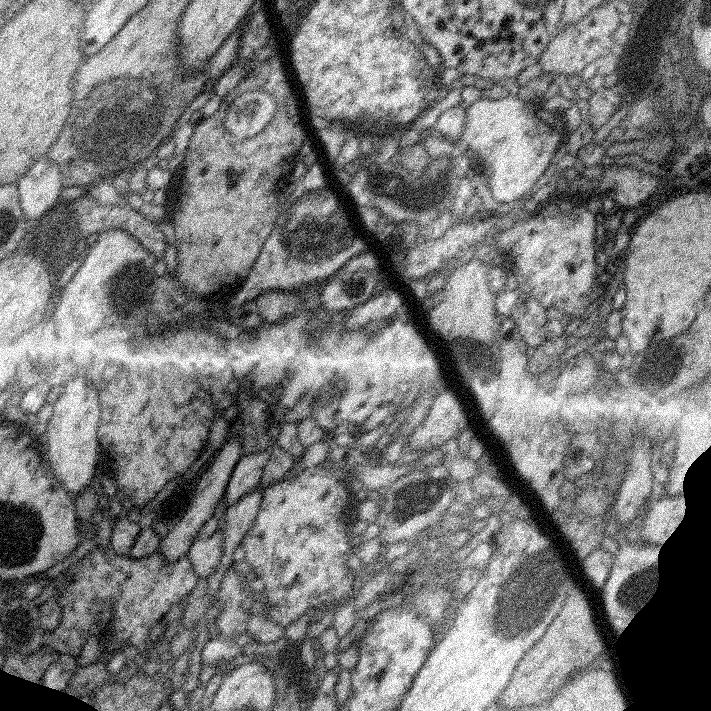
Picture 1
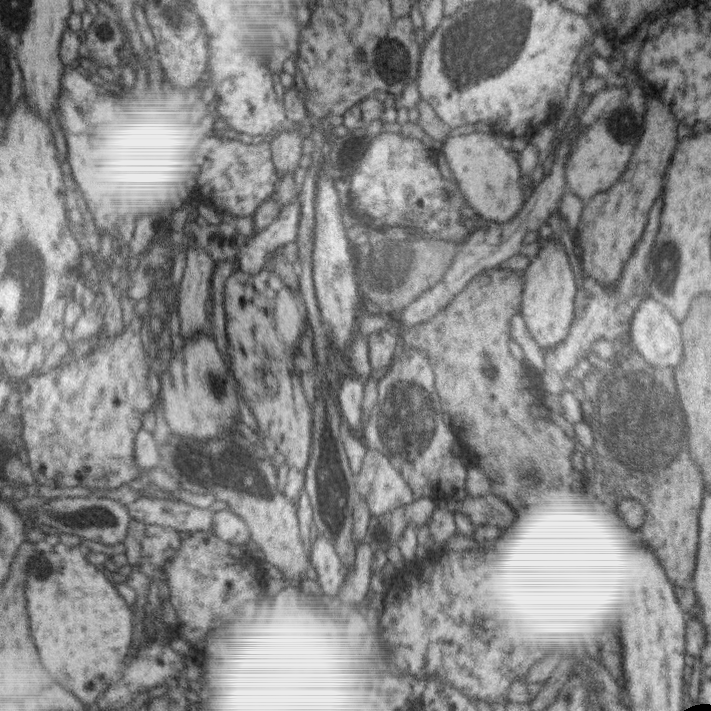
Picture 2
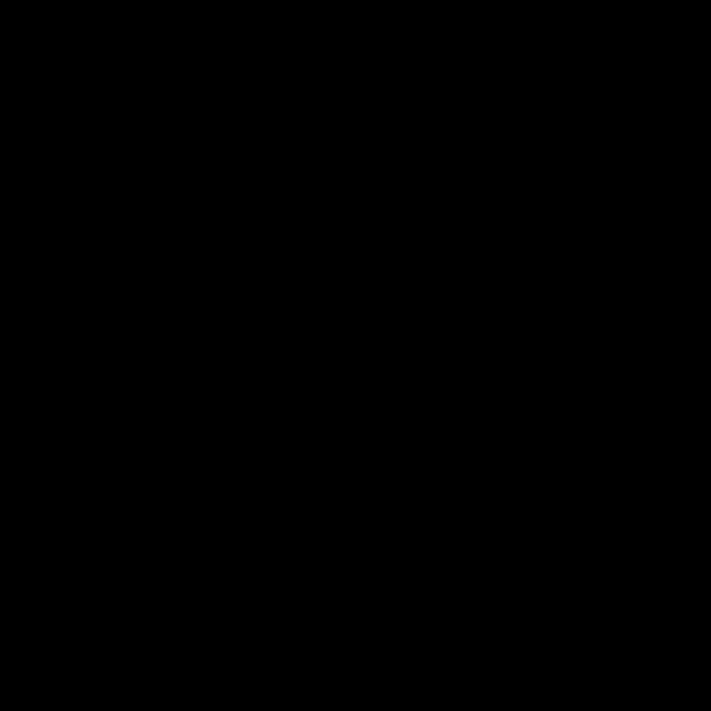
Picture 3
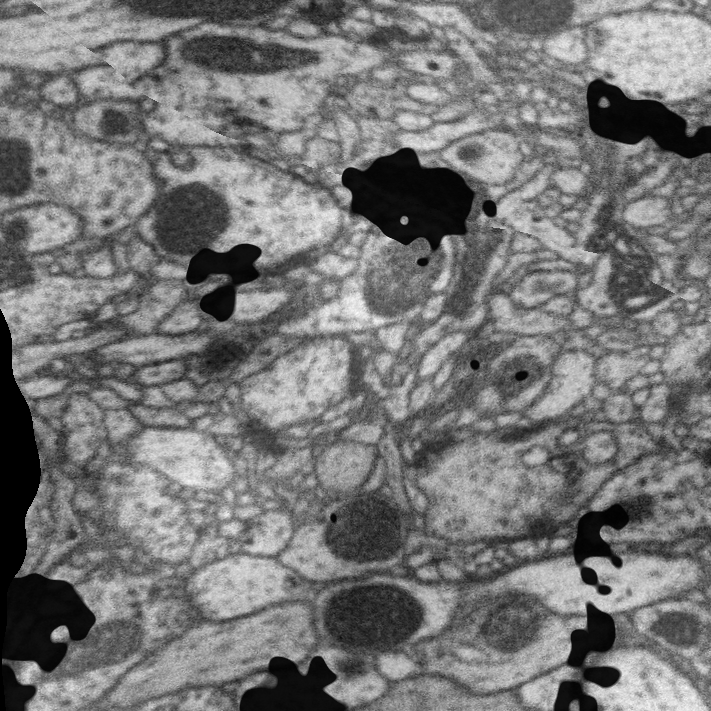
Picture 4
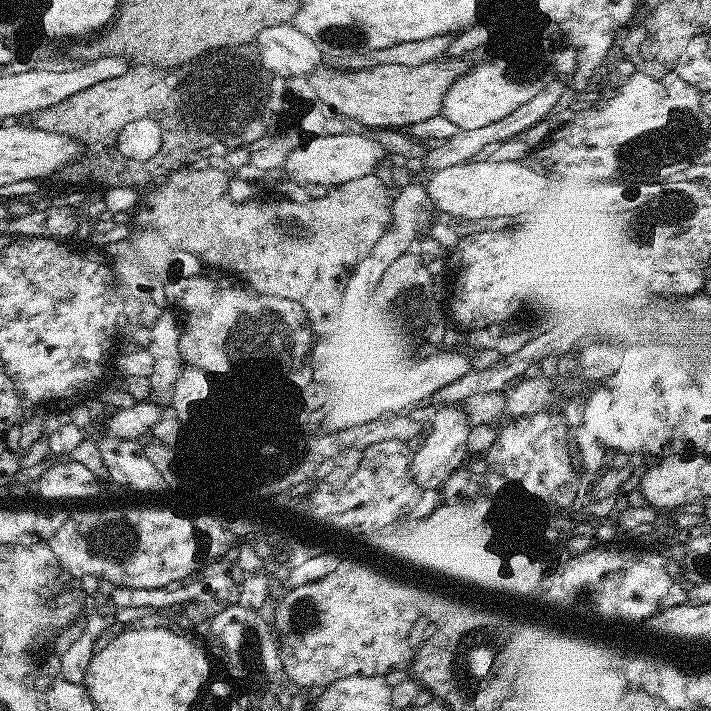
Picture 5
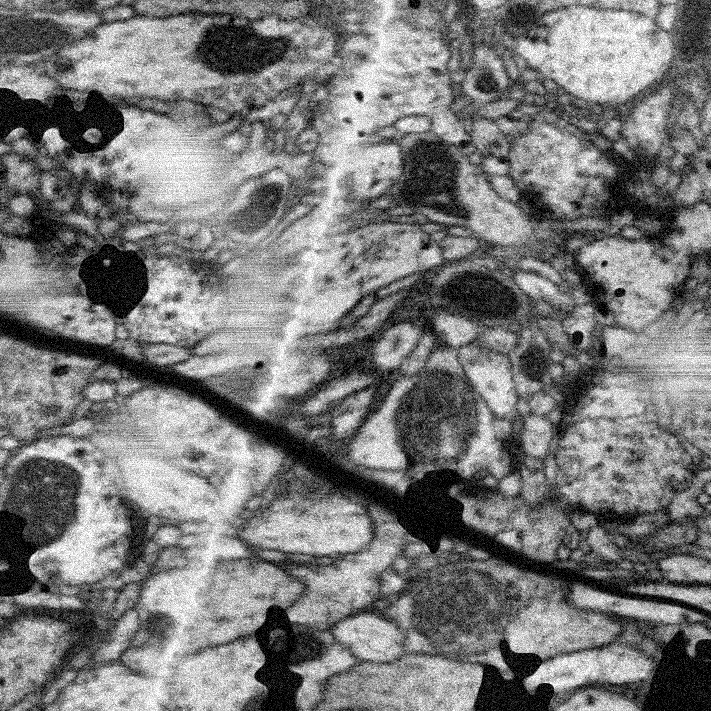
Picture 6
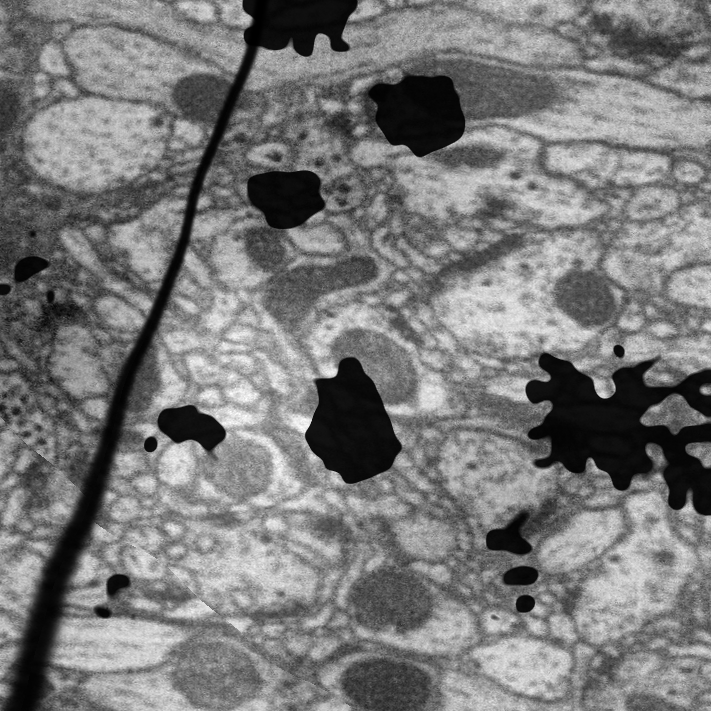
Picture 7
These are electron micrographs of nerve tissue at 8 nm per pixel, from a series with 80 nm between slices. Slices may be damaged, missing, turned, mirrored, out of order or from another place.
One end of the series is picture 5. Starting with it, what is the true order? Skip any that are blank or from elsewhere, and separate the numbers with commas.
5, 2, 6, 1, 7, 4

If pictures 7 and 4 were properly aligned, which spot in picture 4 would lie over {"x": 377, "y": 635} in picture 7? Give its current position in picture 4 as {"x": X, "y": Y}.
{"x": 382, "y": 564}

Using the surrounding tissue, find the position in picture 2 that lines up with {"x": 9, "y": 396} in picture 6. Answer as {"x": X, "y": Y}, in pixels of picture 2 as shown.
{"x": 375, "y": 21}

